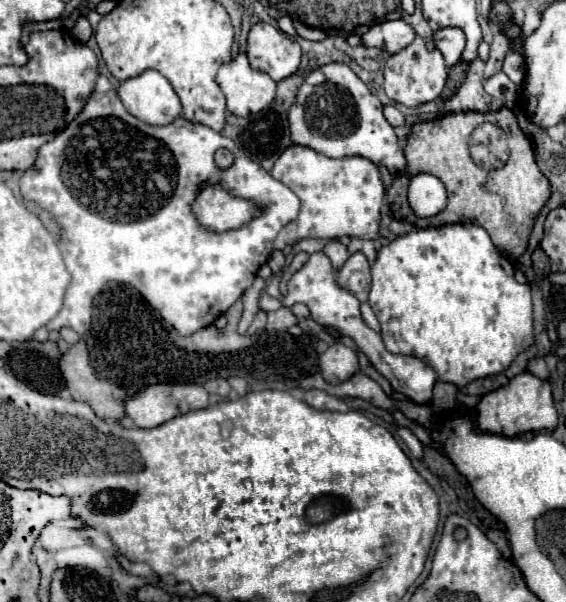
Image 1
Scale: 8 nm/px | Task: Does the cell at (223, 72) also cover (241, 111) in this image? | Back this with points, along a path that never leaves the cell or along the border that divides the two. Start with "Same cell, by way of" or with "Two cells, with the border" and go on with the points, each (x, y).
Same cell, by way of (236, 92)

